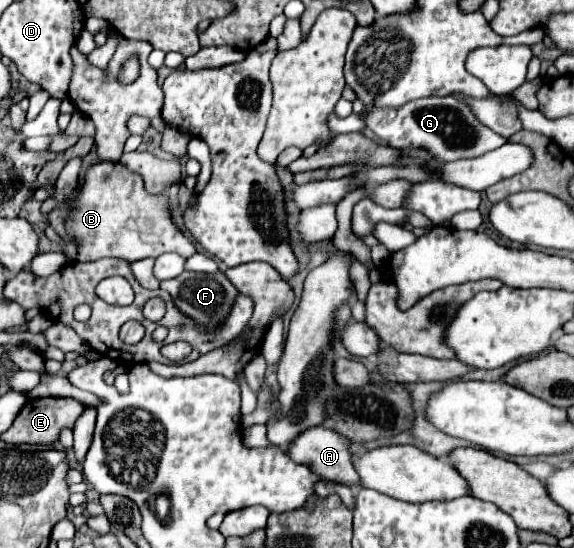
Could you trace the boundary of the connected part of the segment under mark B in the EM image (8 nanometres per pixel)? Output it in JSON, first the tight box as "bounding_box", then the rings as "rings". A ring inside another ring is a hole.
{"bounding_box":[65,162,197,262],"rings":[[[99,162],[93,164],[75,190],[75,196],[69,200],[69,212],[65,216],[65,228],[69,238],[77,244],[77,262],[95,262],[107,256],[123,258],[129,262],[141,258],[157,258],[165,252],[177,252],[183,258],[189,258],[197,252],[195,244],[175,226],[171,218],[171,204],[165,194],[147,194],[139,174],[125,168],[121,162]]]}

